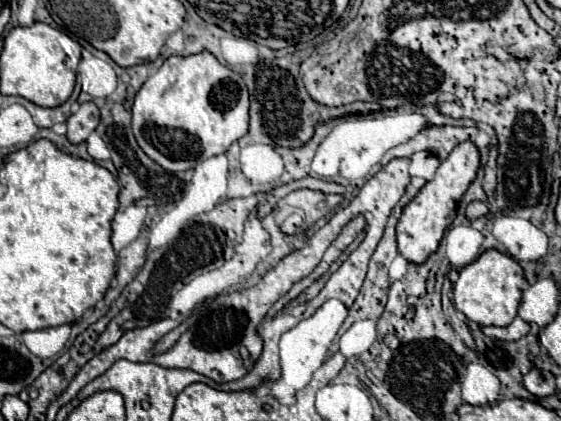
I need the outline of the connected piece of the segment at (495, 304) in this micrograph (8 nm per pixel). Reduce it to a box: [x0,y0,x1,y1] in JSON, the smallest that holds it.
[453,249,525,327]

